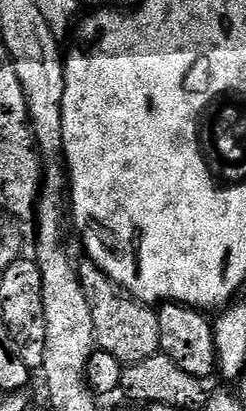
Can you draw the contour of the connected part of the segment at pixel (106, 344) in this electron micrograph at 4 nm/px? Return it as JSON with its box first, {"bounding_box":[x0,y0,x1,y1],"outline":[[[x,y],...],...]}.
{"bounding_box":[78,262,160,365],"outline":[[[83,262],[78,269],[84,297],[88,297],[88,305],[92,309],[97,350],[112,353],[112,357],[116,357],[124,365],[148,361],[148,357],[160,352],[160,321],[157,310],[124,293],[123,288],[99,264],[98,267],[94,263]]]}

